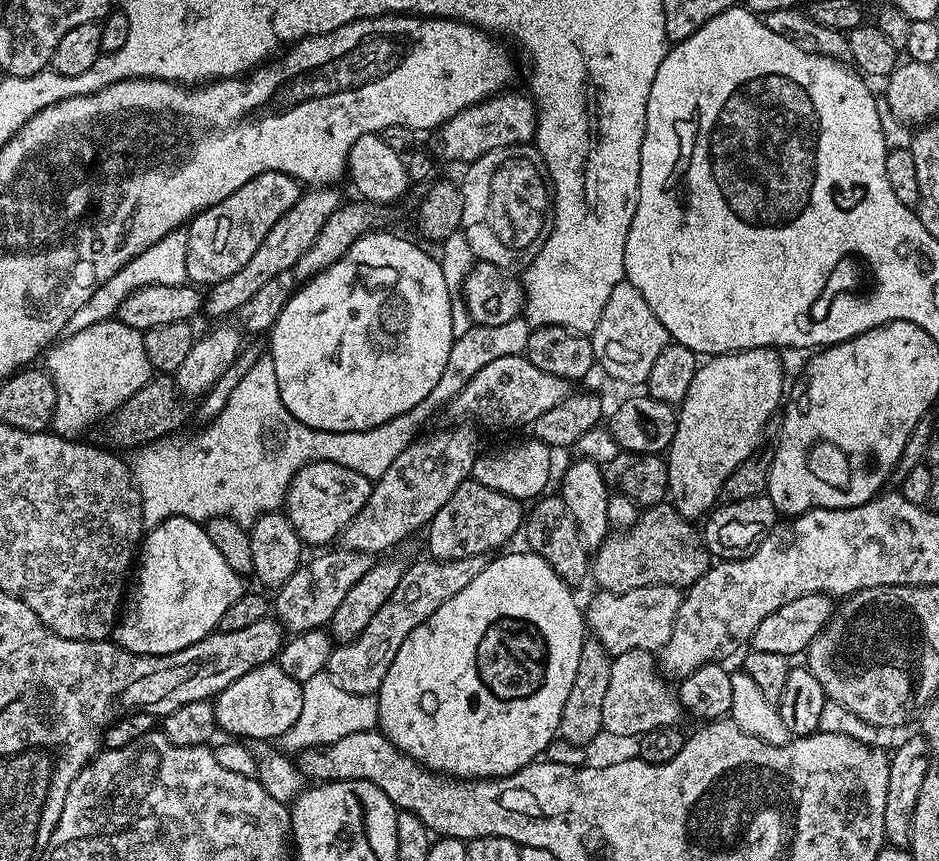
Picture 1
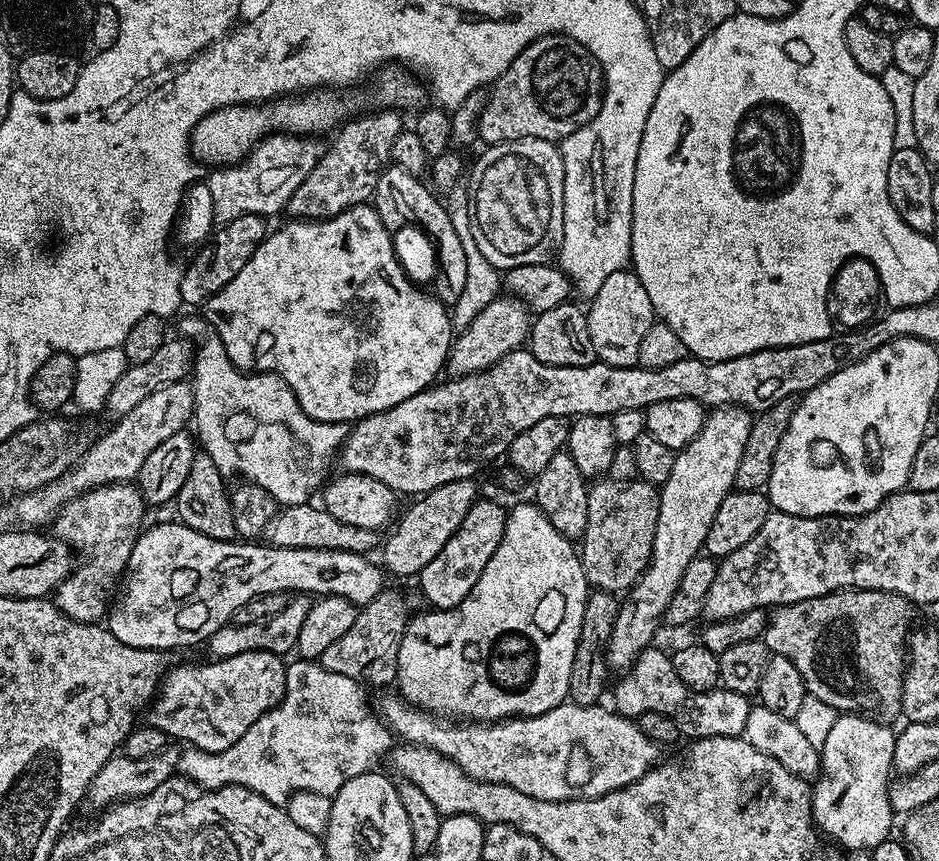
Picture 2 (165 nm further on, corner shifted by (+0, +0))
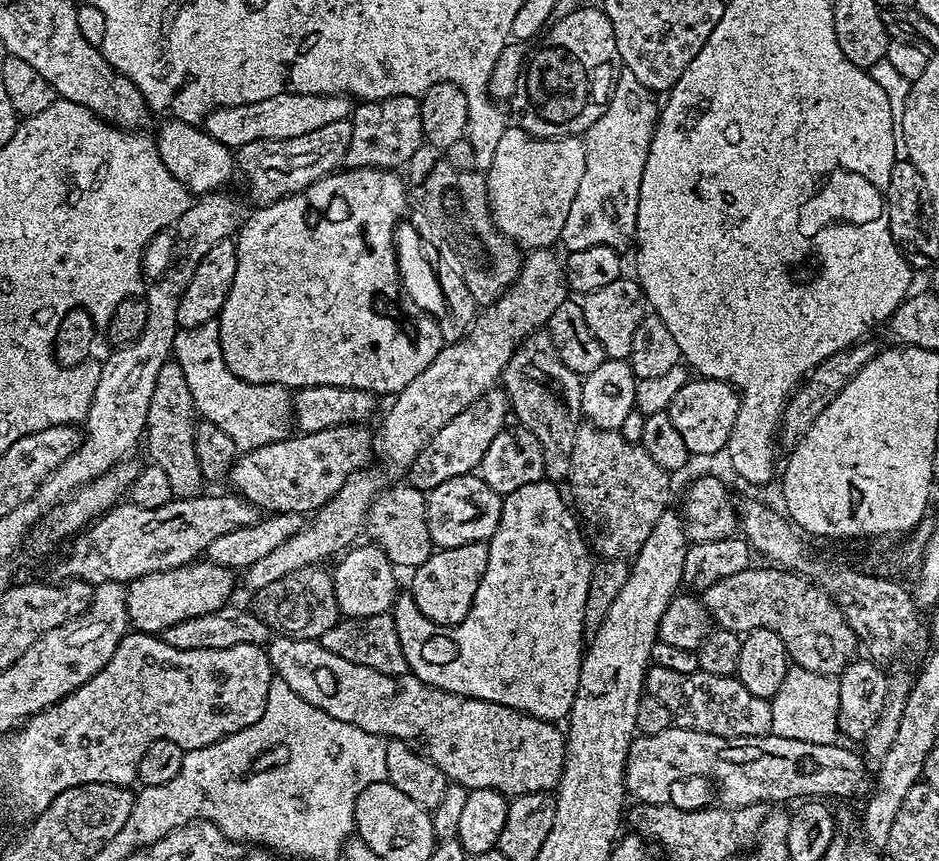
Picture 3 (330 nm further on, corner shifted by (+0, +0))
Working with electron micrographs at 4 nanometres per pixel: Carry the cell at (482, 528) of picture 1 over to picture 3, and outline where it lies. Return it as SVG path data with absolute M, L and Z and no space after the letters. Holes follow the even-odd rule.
M470 542L466 546L450 546L433 551L430 558L426 558L424 564L419 564L411 573L412 588L410 595L418 606L418 610L430 622L435 624L457 624L466 618L470 606L474 602L474 594L478 594L478 586L482 582L482 574L486 574L486 562L488 561L488 546L485 542Z

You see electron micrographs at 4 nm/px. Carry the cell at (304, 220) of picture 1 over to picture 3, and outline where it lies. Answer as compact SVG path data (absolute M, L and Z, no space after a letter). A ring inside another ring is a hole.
M381 96L369 98L355 105L350 117L352 133L350 146L346 146L343 167L349 168L386 168L389 170L403 169L414 158L414 150L418 150L425 143L422 130L422 110L419 99L415 96Z

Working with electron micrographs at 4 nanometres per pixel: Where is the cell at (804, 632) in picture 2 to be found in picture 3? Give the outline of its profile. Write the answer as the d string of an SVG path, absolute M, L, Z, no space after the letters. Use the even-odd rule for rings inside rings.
M750 566L714 586L703 589L702 599L719 627L737 634L765 628L774 630L788 651L788 659L797 668L823 676L839 677L857 659L858 637L848 625L844 612L812 581L783 568Z

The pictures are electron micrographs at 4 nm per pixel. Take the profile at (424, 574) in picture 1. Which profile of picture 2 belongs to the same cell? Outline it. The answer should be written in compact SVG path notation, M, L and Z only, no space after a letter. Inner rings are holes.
M385 590L371 597L368 604L359 609L354 618L354 626L333 642L321 654L319 663L334 674L346 674L346 678L368 684L389 684L396 679L398 666L398 646L404 637L404 631L410 619L408 604L396 592Z

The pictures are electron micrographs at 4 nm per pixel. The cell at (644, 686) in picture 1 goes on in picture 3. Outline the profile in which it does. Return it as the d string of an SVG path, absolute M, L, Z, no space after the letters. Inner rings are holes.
M652 666L644 677L644 686L647 695L658 698L658 702L670 710L673 725L677 728L689 728L726 738L766 736L773 731L773 705L750 694L750 690L746 690L736 676L715 676L702 671L677 674L674 670Z

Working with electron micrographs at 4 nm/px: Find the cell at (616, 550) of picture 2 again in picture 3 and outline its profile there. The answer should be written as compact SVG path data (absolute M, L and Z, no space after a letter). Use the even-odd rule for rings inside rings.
M591 426L577 428L566 484L567 487L572 487L570 500L582 525L589 549L600 558L626 561L635 558L642 550L642 542L650 538L650 530L654 530L658 518L662 518L662 514L669 511L668 499L672 496L672 484L668 480L671 480L669 473L664 472L662 466L658 466L654 458L650 458L650 454L646 454L644 447L639 443L626 442L626 438L622 438L619 431L611 432Z

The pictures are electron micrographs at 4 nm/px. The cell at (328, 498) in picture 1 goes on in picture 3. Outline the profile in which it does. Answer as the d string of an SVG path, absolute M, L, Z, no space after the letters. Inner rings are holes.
M401 482L397 488L385 487L372 501L368 511L367 535L372 535L369 537L384 551L386 558L390 558L390 562L397 569L415 570L433 554L434 545L426 522L427 505L425 493L407 482Z

